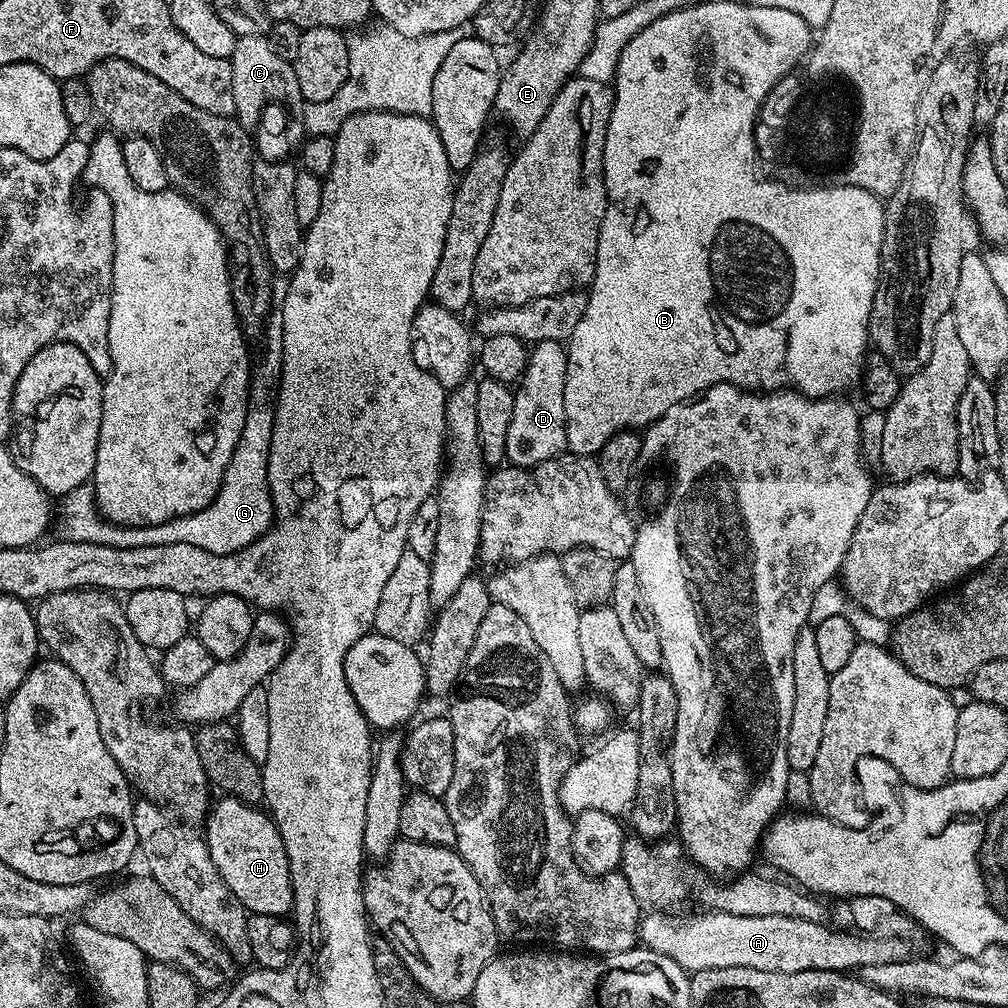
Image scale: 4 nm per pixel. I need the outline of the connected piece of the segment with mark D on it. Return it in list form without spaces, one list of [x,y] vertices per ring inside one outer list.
[[[543,340],[541,344],[532,344],[528,353],[528,365],[524,376],[518,381],[519,387],[514,395],[514,418],[510,418],[510,430],[506,430],[506,460],[509,465],[518,468],[532,468],[547,460],[553,460],[567,449],[566,442],[566,362],[567,351],[558,346],[555,340]]]

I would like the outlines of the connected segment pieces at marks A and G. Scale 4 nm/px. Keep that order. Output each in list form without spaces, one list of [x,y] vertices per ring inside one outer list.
[[[652,910],[641,919],[638,940],[641,945],[658,954],[666,954],[691,974],[702,970],[714,970],[722,966],[746,966],[750,970],[770,970],[778,974],[796,974],[798,970],[830,970],[851,973],[853,970],[885,964],[895,960],[907,960],[913,955],[909,941],[894,936],[857,934],[852,930],[831,932],[827,923],[806,922],[802,918],[785,916],[739,916],[725,912],[705,911],[705,916],[692,916],[689,920],[671,920],[664,910]]]
[[[269,319],[263,333],[264,353],[255,357],[252,378],[248,381],[248,413],[242,422],[242,434],[234,454],[226,466],[222,486],[218,494],[202,511],[189,516],[179,516],[154,526],[122,526],[104,518],[96,506],[96,495],[91,483],[74,486],[65,496],[59,497],[58,511],[54,516],[54,528],[66,540],[94,542],[94,546],[133,548],[134,546],[171,546],[174,542],[186,542],[198,546],[215,556],[229,556],[250,546],[263,532],[272,527],[272,495],[268,489],[268,455],[270,438],[274,434],[276,394],[280,390],[282,374],[282,326],[279,319]]]

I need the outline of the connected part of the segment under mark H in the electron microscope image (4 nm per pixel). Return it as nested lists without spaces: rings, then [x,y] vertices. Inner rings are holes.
[[[224,796],[209,807],[202,835],[208,843],[210,858],[218,874],[222,874],[222,882],[230,886],[230,894],[238,898],[245,910],[252,914],[287,917],[294,905],[286,846],[271,815],[260,810],[259,807],[235,800],[233,796]]]

